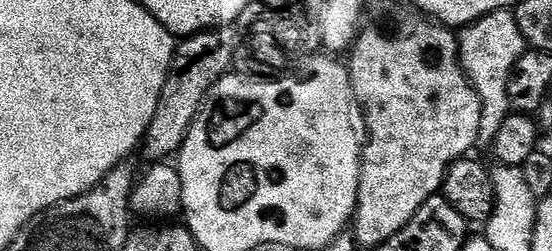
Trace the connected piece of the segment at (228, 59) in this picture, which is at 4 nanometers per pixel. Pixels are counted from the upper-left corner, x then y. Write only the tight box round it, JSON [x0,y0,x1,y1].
[143,26,239,162]

